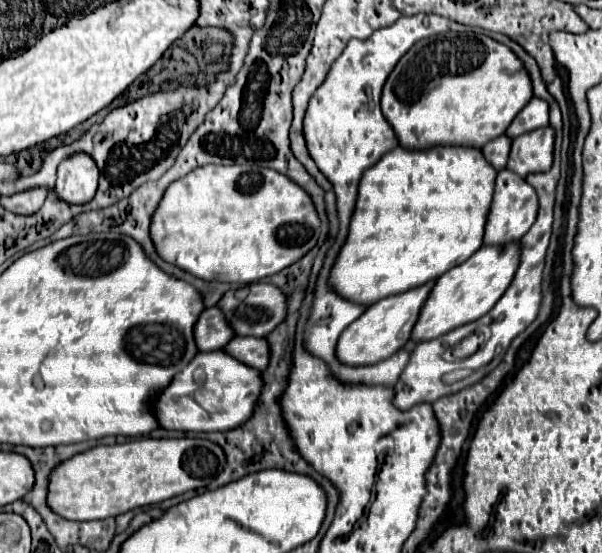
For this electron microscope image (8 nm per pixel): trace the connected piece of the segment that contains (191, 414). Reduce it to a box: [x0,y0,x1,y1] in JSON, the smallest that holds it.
[154,351,260,431]

